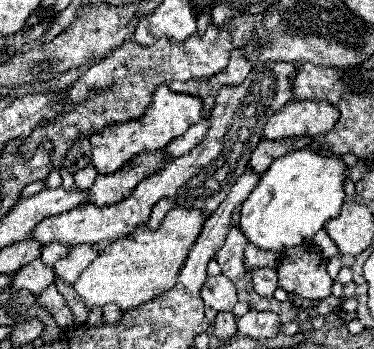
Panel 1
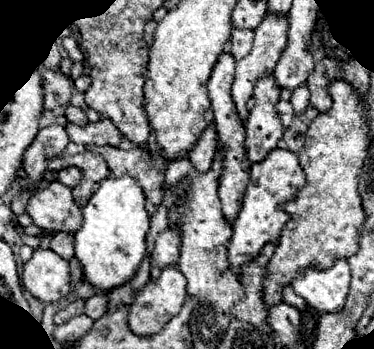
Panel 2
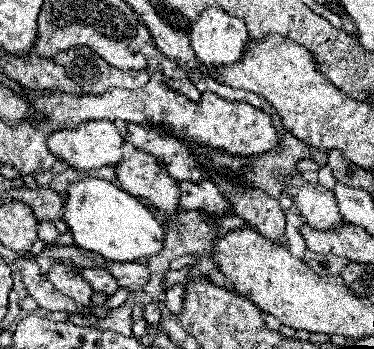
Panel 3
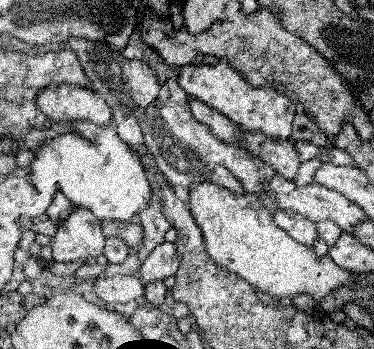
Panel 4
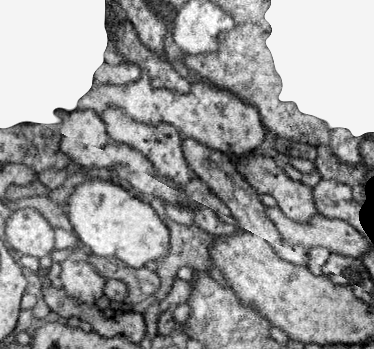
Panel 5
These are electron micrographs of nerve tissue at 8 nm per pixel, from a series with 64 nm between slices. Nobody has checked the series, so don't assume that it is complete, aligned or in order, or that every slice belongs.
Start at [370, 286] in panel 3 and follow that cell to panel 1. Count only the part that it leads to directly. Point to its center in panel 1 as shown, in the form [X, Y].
[36, 277]

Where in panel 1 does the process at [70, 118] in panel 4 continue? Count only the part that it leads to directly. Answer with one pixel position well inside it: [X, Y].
[310, 120]

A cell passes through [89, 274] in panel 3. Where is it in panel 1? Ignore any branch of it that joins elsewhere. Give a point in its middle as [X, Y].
[264, 280]

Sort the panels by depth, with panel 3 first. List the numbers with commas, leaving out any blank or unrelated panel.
3, 5, 2, 4, 1

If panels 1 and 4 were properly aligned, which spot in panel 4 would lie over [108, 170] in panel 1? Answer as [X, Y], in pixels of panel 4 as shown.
[276, 142]

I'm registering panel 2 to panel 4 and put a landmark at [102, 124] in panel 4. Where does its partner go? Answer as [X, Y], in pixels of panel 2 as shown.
[167, 276]

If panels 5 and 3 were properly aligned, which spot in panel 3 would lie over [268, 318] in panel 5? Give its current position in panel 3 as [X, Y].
[257, 310]

